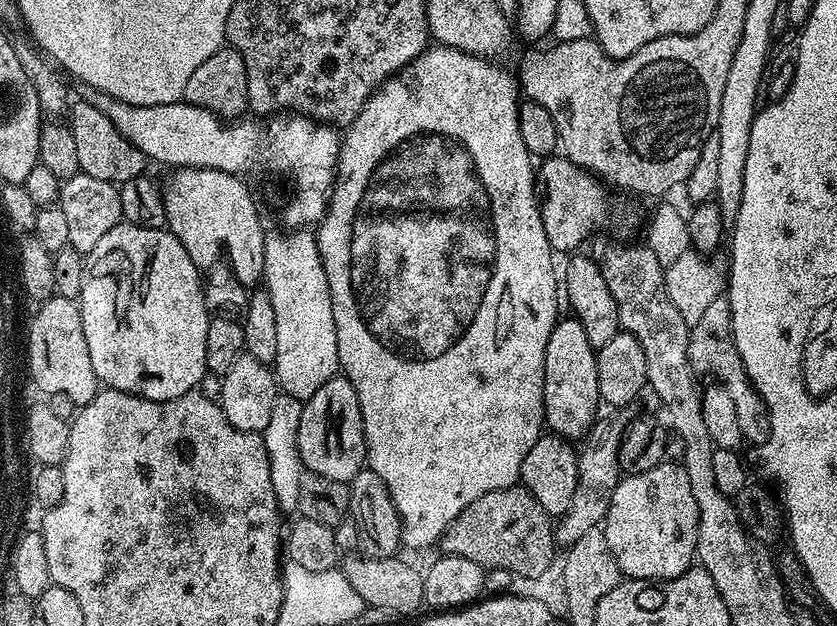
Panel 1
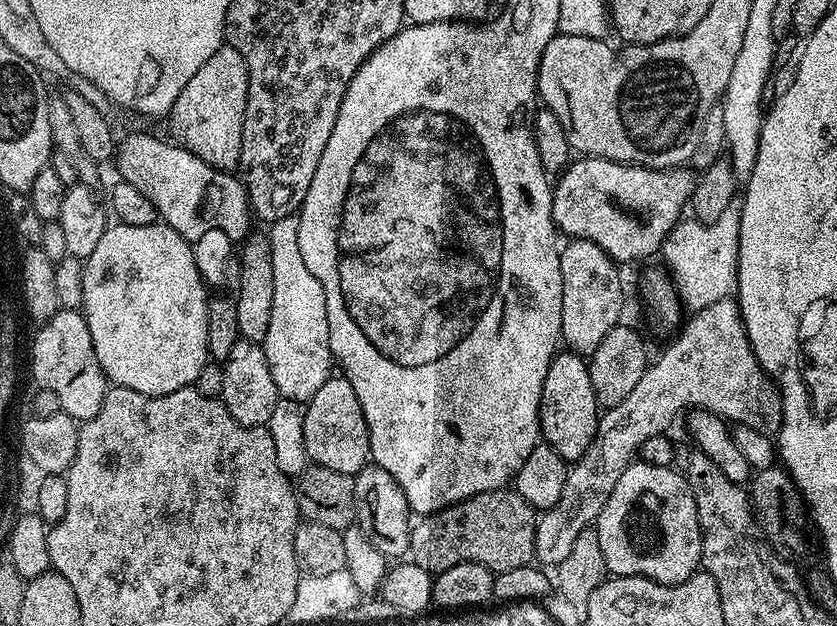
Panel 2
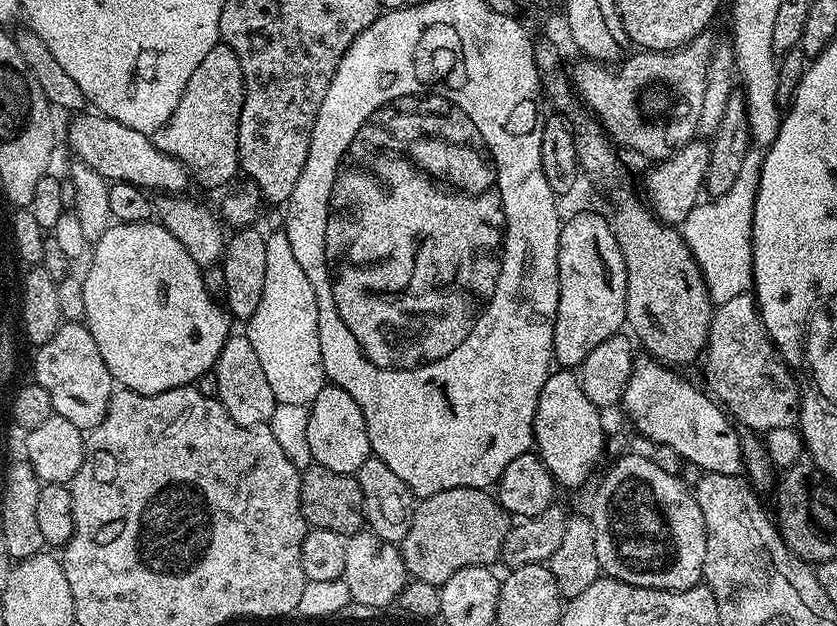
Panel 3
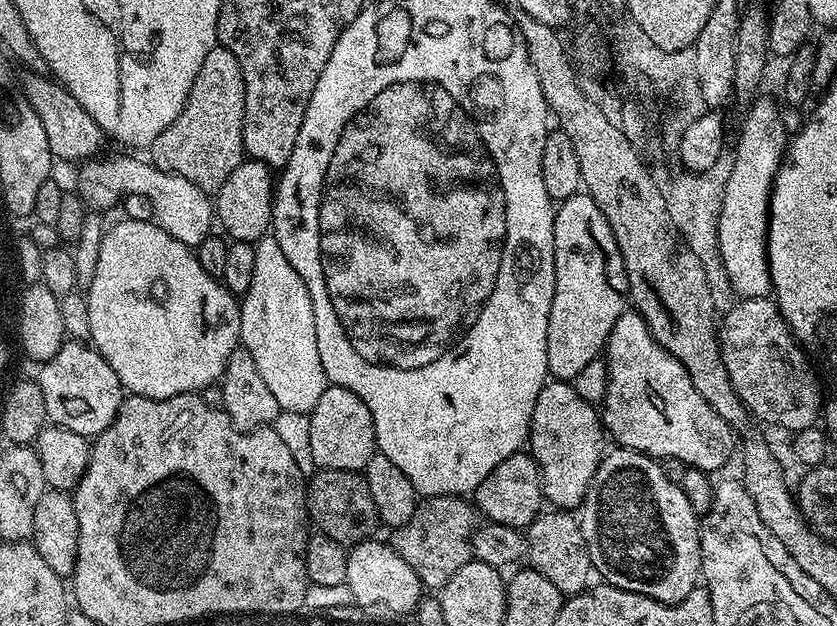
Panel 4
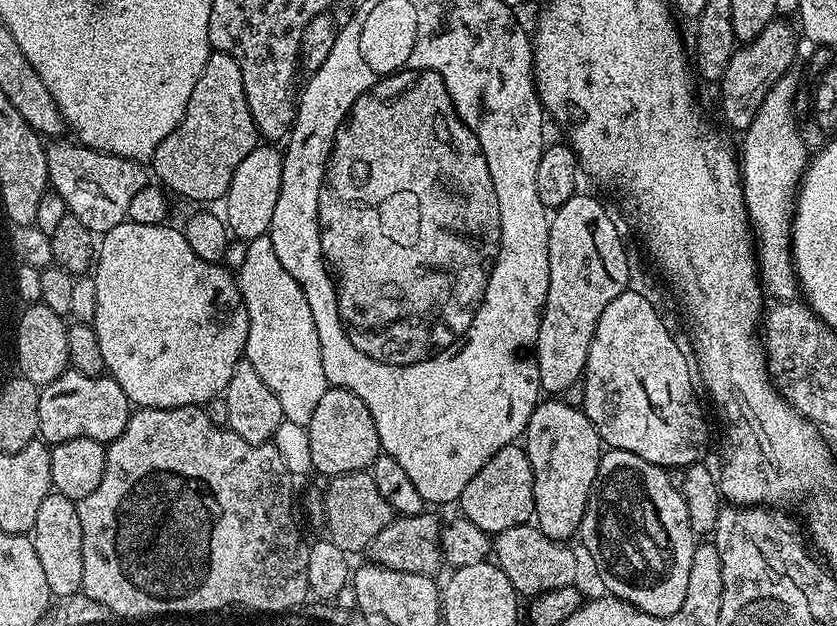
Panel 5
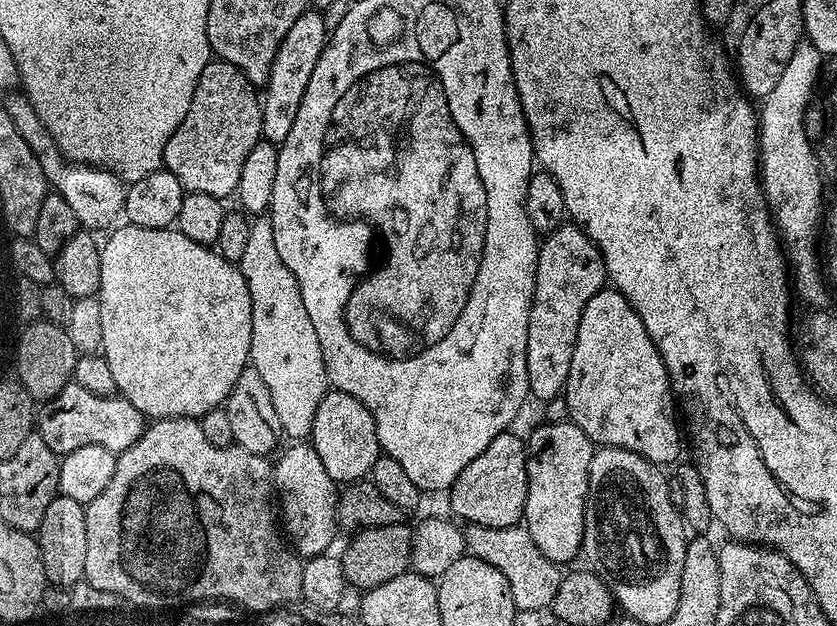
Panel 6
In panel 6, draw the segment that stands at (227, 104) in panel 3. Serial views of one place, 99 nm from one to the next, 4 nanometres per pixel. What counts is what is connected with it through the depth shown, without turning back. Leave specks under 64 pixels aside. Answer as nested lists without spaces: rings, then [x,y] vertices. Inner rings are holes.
[[[219,58],[209,60],[206,70],[202,70],[202,78],[198,78],[194,98],[190,98],[190,110],[186,110],[186,118],[182,118],[178,130],[170,134],[170,142],[166,142],[164,147],[164,168],[176,175],[185,193],[210,194],[224,200],[237,191],[242,166],[250,150],[262,139],[261,101],[257,89],[246,78],[246,74],[238,70],[238,66]]]

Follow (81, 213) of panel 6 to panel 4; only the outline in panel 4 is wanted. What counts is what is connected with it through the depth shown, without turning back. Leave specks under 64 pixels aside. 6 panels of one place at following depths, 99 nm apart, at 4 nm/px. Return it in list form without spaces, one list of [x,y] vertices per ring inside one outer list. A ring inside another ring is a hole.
[[[134,154],[114,156],[110,160],[93,158],[83,161],[80,168],[78,193],[85,205],[93,209],[112,208],[130,194],[150,198],[154,209],[153,221],[184,245],[195,248],[201,244],[214,228],[215,209],[209,193],[178,175],[158,170],[147,159],[136,158]]]

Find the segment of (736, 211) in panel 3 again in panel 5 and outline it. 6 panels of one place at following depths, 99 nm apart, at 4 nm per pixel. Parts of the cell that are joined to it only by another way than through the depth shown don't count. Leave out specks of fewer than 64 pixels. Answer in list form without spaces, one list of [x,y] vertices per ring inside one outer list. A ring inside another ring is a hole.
[[[792,70],[782,78],[778,78],[778,82],[774,82],[770,94],[766,94],[766,99],[762,101],[762,106],[758,106],[758,114],[754,114],[754,122],[750,122],[750,126],[742,133],[744,153],[741,151],[738,156],[740,178],[744,181],[744,205],[748,211],[748,224],[752,227],[756,245],[760,286],[776,302],[795,300],[800,292],[800,282],[796,278],[796,267],[792,261],[792,213],[796,211],[796,194],[800,190],[800,180],[810,159],[810,151],[808,152],[799,130],[796,129],[798,119],[792,109],[794,98],[801,88],[802,84]]]

